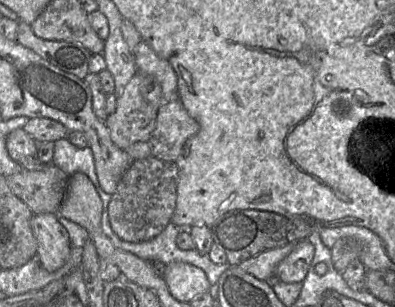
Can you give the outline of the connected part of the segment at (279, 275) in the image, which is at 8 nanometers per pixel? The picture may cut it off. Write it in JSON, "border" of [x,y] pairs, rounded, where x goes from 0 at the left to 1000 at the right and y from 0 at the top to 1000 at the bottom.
{"border":[[[777,779],[747,792],[742,814],[699,873],[694,915],[767,919],[795,840],[797,805]]]}

